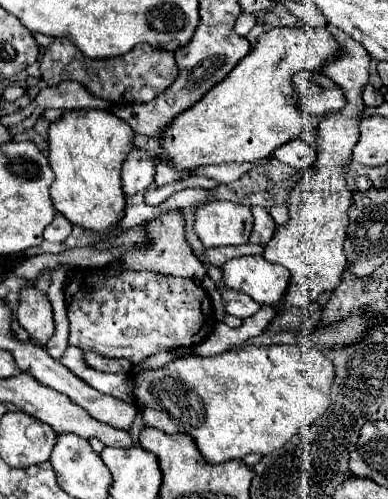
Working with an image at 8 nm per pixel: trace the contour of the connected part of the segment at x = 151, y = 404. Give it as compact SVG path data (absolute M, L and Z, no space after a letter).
M270 345L270 347L246 347L240 351L224 351L220 355L214 357L184 357L184 359L176 359L166 363L164 367L156 369L156 371L142 371L138 375L134 375L136 379L136 405L138 409L144 411L144 425L146 427L158 427L164 433L188 433L190 437L194 437L200 453L204 455L204 459L208 463L224 463L230 459L240 459L248 453L272 453L276 449L282 449L298 431L302 431L304 427L312 425L318 417L322 417L322 413L328 409L330 405L330 387L334 383L334 365L330 359L324 357L322 351L318 351L316 347L306 347L306 345Z

